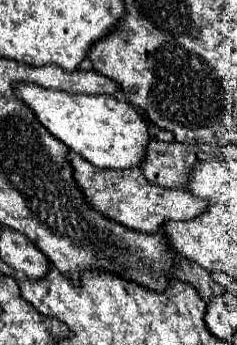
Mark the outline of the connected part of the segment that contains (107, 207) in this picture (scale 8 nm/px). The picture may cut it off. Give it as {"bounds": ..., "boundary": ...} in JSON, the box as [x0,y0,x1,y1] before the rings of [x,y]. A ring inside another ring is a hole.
{"bounds":[67,152,207,234],"boundary":[[[67,152],[67,162],[73,166],[73,178],[81,192],[85,194],[85,202],[89,202],[89,208],[95,208],[101,216],[119,222],[121,226],[127,226],[137,232],[145,234],[157,234],[161,230],[161,224],[167,220],[191,220],[199,216],[207,202],[201,198],[195,198],[187,194],[187,190],[175,190],[175,188],[161,188],[155,184],[149,184],[139,168],[129,170],[97,170],[91,166],[85,158],[81,158],[77,152]]]}

